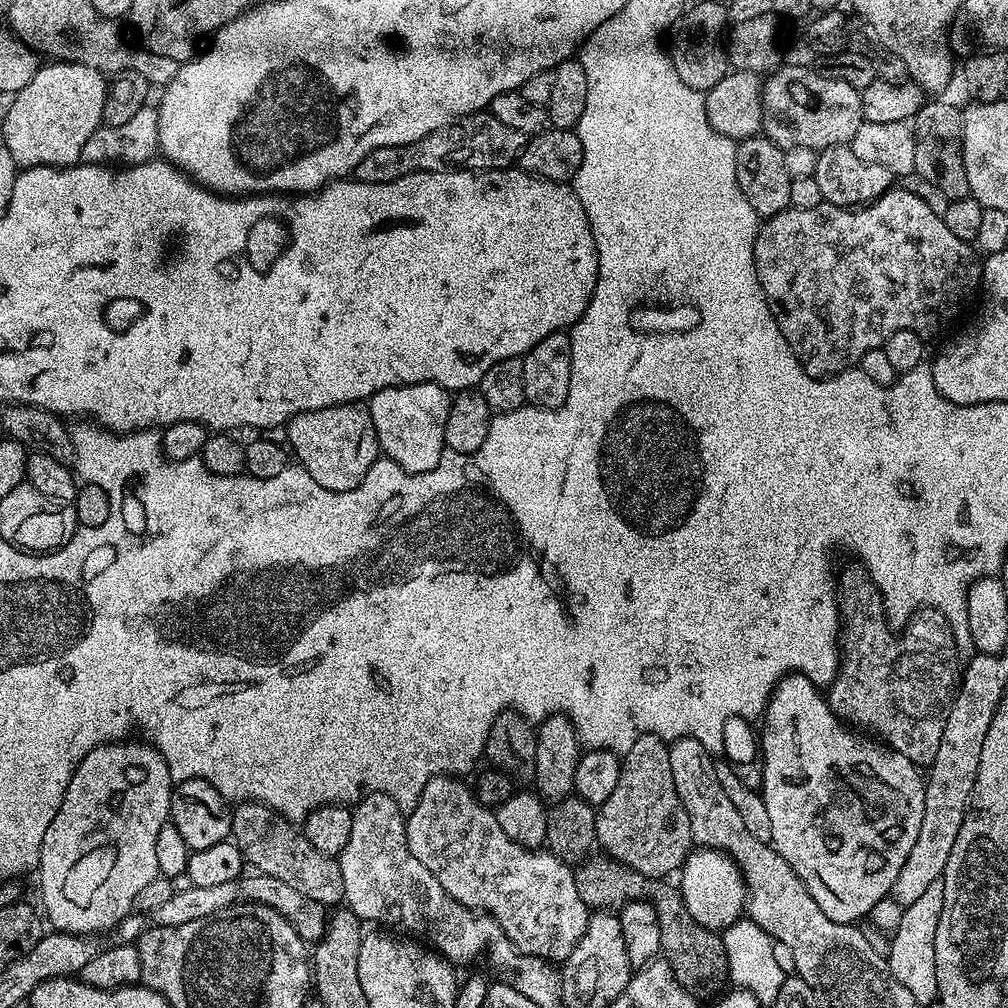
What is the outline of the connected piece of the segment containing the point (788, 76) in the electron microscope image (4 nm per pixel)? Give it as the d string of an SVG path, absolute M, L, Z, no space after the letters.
M787 64L775 69L763 81L763 135L782 149L810 146L819 150L852 141L858 126L865 121L860 89L846 86L846 82L826 78L815 67L803 68L800 64Z

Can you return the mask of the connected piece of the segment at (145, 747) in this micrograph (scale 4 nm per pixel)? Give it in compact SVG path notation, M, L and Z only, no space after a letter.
M113 742L103 744L86 758L82 758L80 765L74 770L70 778L70 786L66 786L66 794L62 806L58 806L58 814L54 814L54 822L46 829L46 838L42 838L40 847L40 863L38 873L40 872L40 900L44 903L43 911L46 913L46 920L55 931L69 932L79 936L95 936L97 934L107 934L111 932L114 926L125 920L127 916L133 915L136 906L136 896L150 886L150 882L157 879L158 876L158 857L154 855L154 841L158 838L158 830L162 830L164 824L169 823L168 807L172 801L172 789L174 781L172 775L168 772L166 762L162 754L151 743L128 744L132 742Z

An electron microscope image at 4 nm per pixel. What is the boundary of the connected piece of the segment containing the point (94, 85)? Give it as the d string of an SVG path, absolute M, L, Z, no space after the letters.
M71 62L48 63L39 67L29 84L11 97L12 105L9 106L8 113L4 116L2 138L6 142L6 150L10 150L10 158L20 170L70 168L73 164L81 163L82 146L86 146L94 130L102 127L104 119L102 106L106 102L106 90L108 89L105 73L99 72L97 68Z

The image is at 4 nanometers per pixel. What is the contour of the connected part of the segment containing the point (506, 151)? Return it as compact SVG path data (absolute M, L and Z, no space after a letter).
M491 110L459 116L446 126L402 146L378 146L358 162L355 179L367 184L394 182L406 174L415 172L446 172L449 170L487 170L506 168L517 163L526 137L511 126L505 126L494 118Z

